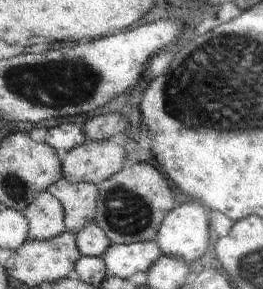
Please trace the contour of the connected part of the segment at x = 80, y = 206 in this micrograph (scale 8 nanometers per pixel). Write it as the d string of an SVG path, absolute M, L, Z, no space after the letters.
M63 177L47 189L62 204L66 232L78 233L82 227L94 222L98 205L98 184L70 183Z

